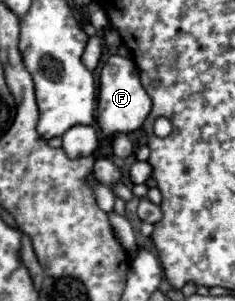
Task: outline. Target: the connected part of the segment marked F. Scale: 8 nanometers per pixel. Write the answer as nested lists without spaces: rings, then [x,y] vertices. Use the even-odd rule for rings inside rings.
[[[113,54],[101,70],[99,76],[99,102],[97,102],[97,122],[103,136],[111,140],[115,134],[129,134],[143,126],[147,114],[151,112],[151,98],[139,82],[139,72],[131,58]]]

